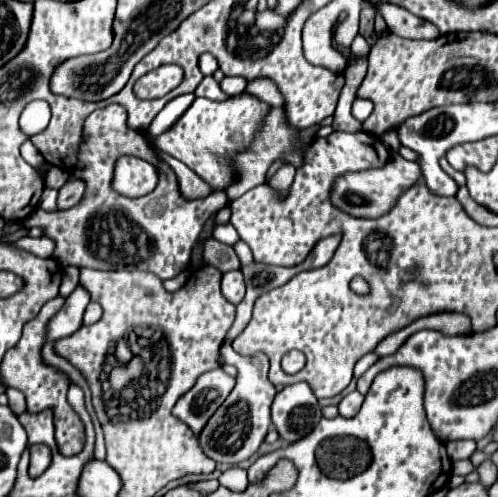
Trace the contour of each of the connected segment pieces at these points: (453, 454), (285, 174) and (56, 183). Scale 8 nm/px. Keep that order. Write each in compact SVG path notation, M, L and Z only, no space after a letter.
M453 440L453 442L447 442L445 446L447 446L447 454L451 460L465 460L477 448L473 440Z
M283 163L275 173L275 176L271 178L269 186L273 186L277 192L285 192L285 190L289 190L289 186L291 186L294 180L295 173L295 166L289 163Z
M51 166L51 168L49 168L49 172L45 174L45 184L47 184L49 188L59 190L59 188L61 188L61 186L67 182L67 178L69 178L69 174L67 174L65 170Z

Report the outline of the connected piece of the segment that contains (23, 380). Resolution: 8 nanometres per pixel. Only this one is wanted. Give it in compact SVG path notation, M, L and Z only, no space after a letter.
M57 296L53 300L49 300L41 314L33 320L29 320L25 326L23 326L23 336L19 340L19 344L9 350L3 358L3 364L1 364L1 370L3 370L3 378L5 378L5 384L11 386L11 388L17 388L25 394L25 400L27 400L27 412L31 414L37 414L45 408L55 408L55 410L63 410L63 406L67 404L67 390L69 390L69 376L61 370L57 370L55 366L49 366L43 362L41 358L41 348L47 340L47 326L49 326L49 320L63 308L65 304L65 298L63 296Z

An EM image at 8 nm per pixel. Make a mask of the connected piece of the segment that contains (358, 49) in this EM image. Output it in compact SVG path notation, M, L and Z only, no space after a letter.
M357 36L355 42L353 42L351 52L353 52L353 56L357 56L357 58L367 58L367 54L369 54L369 44L367 44L367 40L365 40L363 36Z

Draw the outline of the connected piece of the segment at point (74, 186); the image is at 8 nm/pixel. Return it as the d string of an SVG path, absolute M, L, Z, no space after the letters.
M71 180L71 182L67 182L59 190L59 198L57 198L59 210L67 210L67 208L77 206L83 200L83 196L85 196L85 188L87 188L85 180Z

